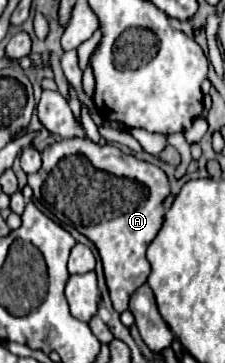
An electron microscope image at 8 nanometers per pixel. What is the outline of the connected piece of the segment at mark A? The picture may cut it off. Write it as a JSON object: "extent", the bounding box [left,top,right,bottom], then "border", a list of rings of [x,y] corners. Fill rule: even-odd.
{"extent":[27,138,171,312],"border":[[[71,138],[71,140],[61,140],[43,150],[43,166],[35,174],[27,175],[28,185],[33,191],[33,196],[45,204],[45,208],[53,214],[59,222],[71,220],[73,228],[87,236],[99,250],[99,256],[103,260],[105,268],[105,278],[111,294],[113,308],[117,312],[127,310],[131,294],[147,280],[151,266],[145,258],[145,250],[151,244],[151,240],[157,236],[161,224],[163,224],[163,200],[171,194],[169,178],[167,174],[145,160],[139,160],[131,154],[123,154],[115,146],[99,146],[93,144],[87,138]]]}

